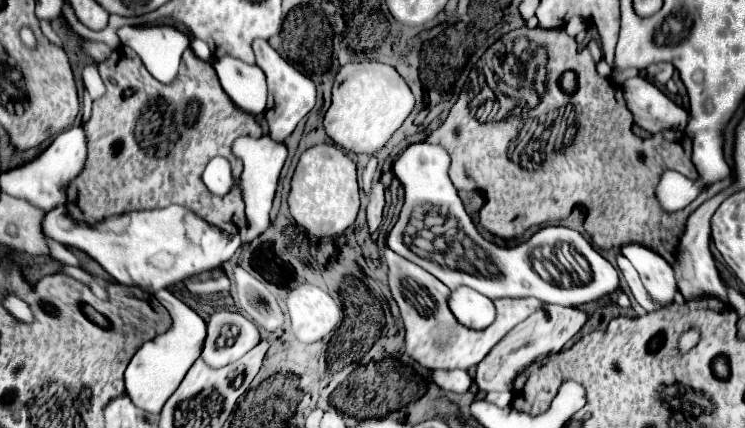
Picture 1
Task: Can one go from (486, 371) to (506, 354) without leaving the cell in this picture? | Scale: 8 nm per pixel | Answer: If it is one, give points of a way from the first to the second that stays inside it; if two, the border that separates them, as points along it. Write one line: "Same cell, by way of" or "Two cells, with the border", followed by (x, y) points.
Same cell, by way of (494, 357)

